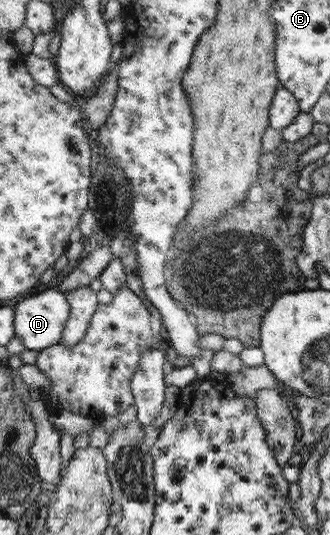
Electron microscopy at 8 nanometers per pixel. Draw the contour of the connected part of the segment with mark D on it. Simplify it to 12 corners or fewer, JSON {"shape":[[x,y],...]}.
{"shape":[[60,288],[16,304],[17,336],[30,350],[63,342],[72,307]]}

